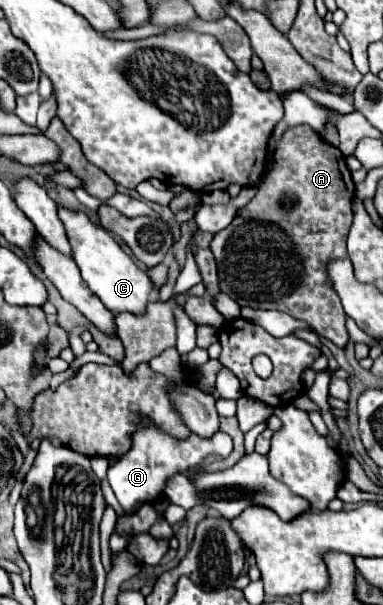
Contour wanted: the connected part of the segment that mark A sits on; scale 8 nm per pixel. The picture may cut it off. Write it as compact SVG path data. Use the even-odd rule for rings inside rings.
M306 125L288 127L276 145L272 171L258 187L254 199L234 217L230 227L214 235L210 249L218 263L220 291L232 297L240 307L248 305L252 309L278 309L302 319L336 347L346 349L346 313L342 311L338 295L328 285L326 263L338 257L348 257L346 237L352 225L352 197L354 181L340 149L330 145Z

